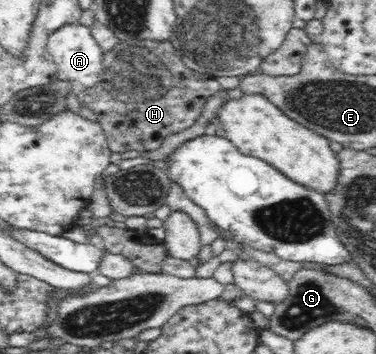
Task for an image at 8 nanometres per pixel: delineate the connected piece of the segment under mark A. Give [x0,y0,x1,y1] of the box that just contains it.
[46,24,106,88]

